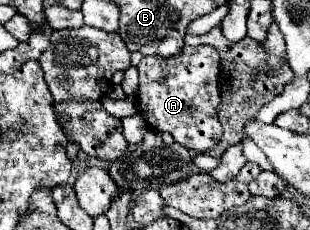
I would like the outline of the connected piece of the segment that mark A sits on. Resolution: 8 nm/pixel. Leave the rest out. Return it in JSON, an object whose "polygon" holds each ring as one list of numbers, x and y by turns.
{"polygon":[[184,45,174,57,144,57,138,65,138,109,150,127,166,131,186,149,208,151,222,137,218,121,220,105,220,55,212,45]]}

